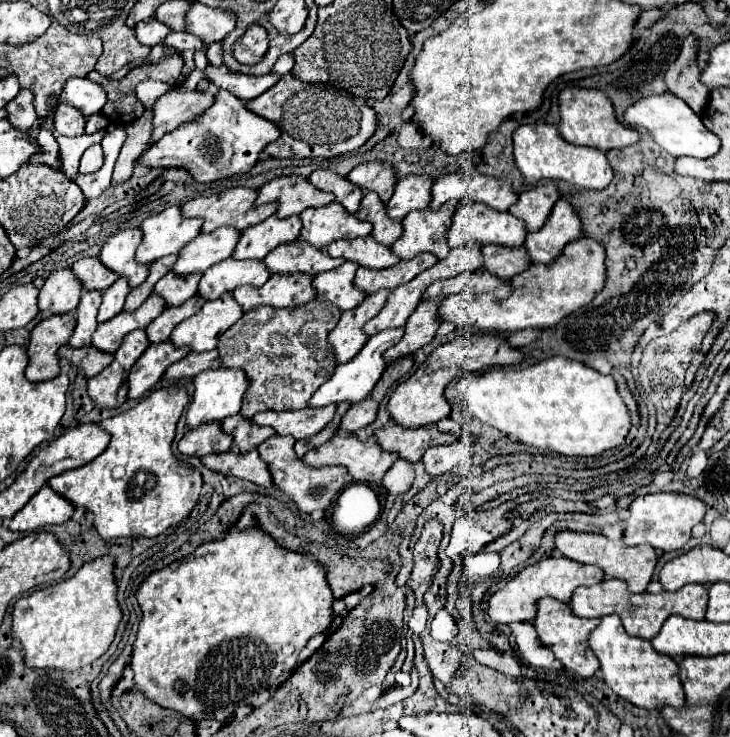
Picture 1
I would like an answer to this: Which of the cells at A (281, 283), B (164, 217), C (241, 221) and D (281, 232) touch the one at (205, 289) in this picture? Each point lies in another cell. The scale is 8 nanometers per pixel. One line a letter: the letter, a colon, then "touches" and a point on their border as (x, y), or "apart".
A: touches (252, 285)
B: apart
C: apart
D: touches (247, 258)

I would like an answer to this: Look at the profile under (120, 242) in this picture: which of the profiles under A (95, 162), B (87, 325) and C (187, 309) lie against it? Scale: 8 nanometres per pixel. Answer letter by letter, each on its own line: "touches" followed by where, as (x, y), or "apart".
A: apart
B: apart
C: apart

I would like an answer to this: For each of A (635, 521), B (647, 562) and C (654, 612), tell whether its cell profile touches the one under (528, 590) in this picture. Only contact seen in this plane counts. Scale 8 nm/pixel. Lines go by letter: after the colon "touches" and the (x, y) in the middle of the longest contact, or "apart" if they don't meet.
A: apart
B: touches (587, 563)
C: touches (585, 585)

